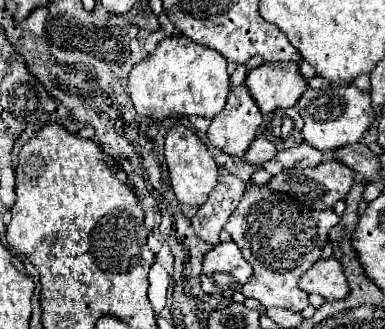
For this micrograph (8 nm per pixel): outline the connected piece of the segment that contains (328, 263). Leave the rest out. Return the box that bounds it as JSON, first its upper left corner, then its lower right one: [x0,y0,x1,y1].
[298,256,350,300]

